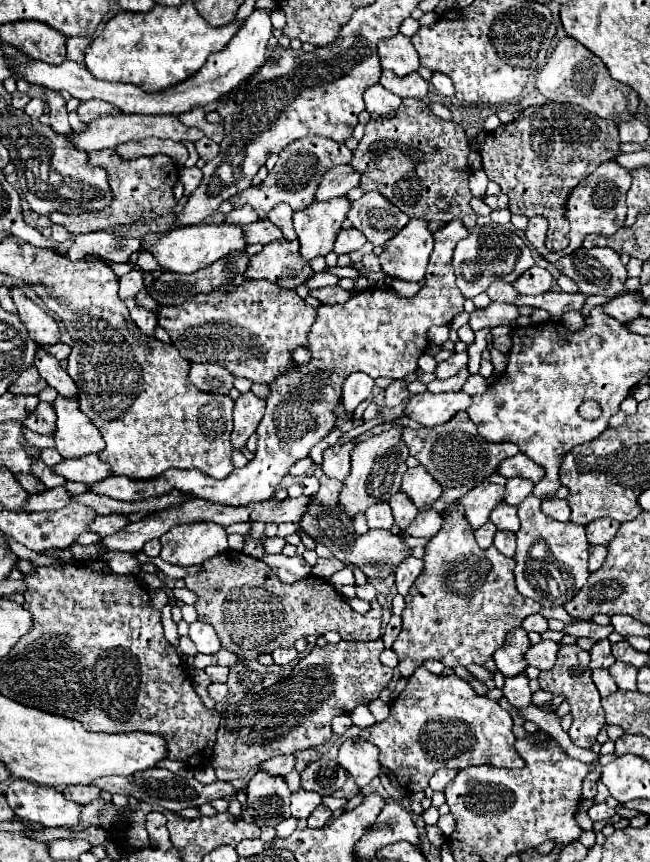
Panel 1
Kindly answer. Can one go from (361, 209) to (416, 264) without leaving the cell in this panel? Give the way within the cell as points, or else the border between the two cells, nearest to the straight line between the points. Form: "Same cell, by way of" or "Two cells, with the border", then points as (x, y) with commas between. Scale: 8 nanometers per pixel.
Two cells, with the border (382, 247), (388, 240), (396, 236), (402, 228), (405, 228), (411, 219)

